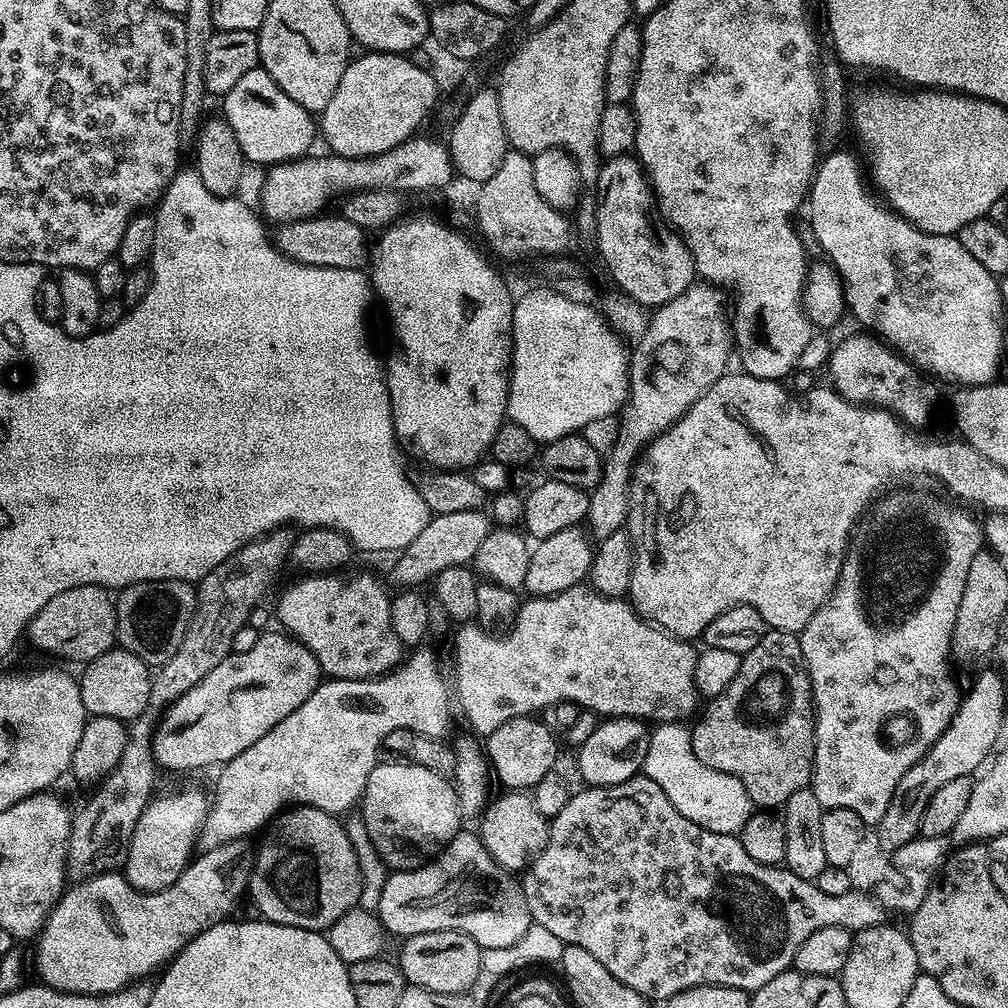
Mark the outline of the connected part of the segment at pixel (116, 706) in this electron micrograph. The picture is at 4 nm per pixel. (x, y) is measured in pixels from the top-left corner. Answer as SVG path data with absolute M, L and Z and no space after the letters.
M117 646L106 654L87 661L83 668L84 673L79 673L78 683L82 694L82 706L89 717L105 716L135 722L149 711L153 673L149 665L142 662L142 658Z

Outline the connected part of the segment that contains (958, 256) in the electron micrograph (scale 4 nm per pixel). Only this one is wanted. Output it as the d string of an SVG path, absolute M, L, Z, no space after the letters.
M832 152L828 157L825 155L819 161L816 169L816 176L812 180L810 199L806 204L806 213L812 219L812 232L820 243L820 248L825 252L827 259L833 268L840 275L844 285L844 303L847 311L860 324L865 324L865 329L878 334L879 339L899 352L904 359L909 360L915 368L929 377L940 380L953 380L956 386L971 386L974 384L991 384L997 379L996 371L1000 368L1000 355L1004 352L1004 312L1006 305L1002 302L1000 293L1000 281L992 275L986 266L981 266L964 247L962 242L955 235L939 236L923 232L918 226L914 226L906 217L893 210L883 199L872 197L873 189L866 179L866 172L860 169L856 156L852 152Z

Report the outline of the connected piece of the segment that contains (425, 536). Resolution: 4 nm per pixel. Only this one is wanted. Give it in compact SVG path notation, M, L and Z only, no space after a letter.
M461 510L454 514L435 514L426 522L422 534L410 542L395 557L392 580L400 590L416 590L427 582L435 581L439 572L450 566L471 565L478 554L478 546L486 539L494 527L491 515L484 510Z

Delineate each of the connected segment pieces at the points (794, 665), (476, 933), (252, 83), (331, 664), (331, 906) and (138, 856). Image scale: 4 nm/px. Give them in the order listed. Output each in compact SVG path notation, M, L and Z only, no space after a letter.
M775 630L765 631L762 642L754 646L754 650L743 653L738 666L738 674L734 677L734 682L722 690L722 694L711 697L707 701L708 709L704 713L699 713L700 721L696 725L691 725L692 749L694 754L698 754L698 762L706 762L714 770L722 770L722 774L730 774L746 786L746 794L751 798L753 805L760 810L779 809L794 794L794 790L802 790L809 787L812 778L812 763L816 757L816 714L812 702L812 679L808 677L808 667L804 664L804 655L800 645L799 635L795 632L777 632Z
M461 830L447 846L419 868L396 870L389 875L386 886L382 886L378 915L384 924L385 933L392 935L393 932L399 938L434 930L450 930L474 938L474 942L478 942L481 948L514 946L514 942L526 934L530 917L521 885L512 880L515 879L500 865L492 863L492 855L484 849L475 831Z
M263 70L246 74L242 82L234 90L230 90L226 97L228 124L236 129L238 146L242 146L245 161L268 160L267 162L283 162L285 160L299 160L308 148L308 143L318 136L318 128L310 121L310 113L294 98L284 94L276 87L274 78Z
M368 572L357 576L344 574L304 574L280 596L276 604L279 627L318 658L321 673L338 680L367 680L383 676L401 663L402 645L394 626L390 626L390 592L387 592Z
M292 806L280 813L275 820L272 821L270 827L263 833L264 841L260 844L260 849L256 852L256 861L251 861L250 871L248 874L247 895L252 895L252 900L256 903L256 908L261 917L270 921L272 924L285 924L286 926L294 926L295 928L305 928L311 932L323 933L334 922L338 922L338 918L342 918L342 914L346 914L346 910L357 907L360 903L360 895L362 894L362 874L358 870L358 858L356 857L356 844L348 836L347 827L341 823L337 817L332 816L328 812L323 812L317 808L309 808L307 806Z
M184 788L181 792L168 792L165 796L157 795L153 798L146 806L142 818L138 818L138 826L134 826L128 857L124 859L122 875L130 882L130 886L140 892L157 892L172 885L186 871L197 851L200 832L203 831L208 818L209 807L209 797L204 797L196 788Z

